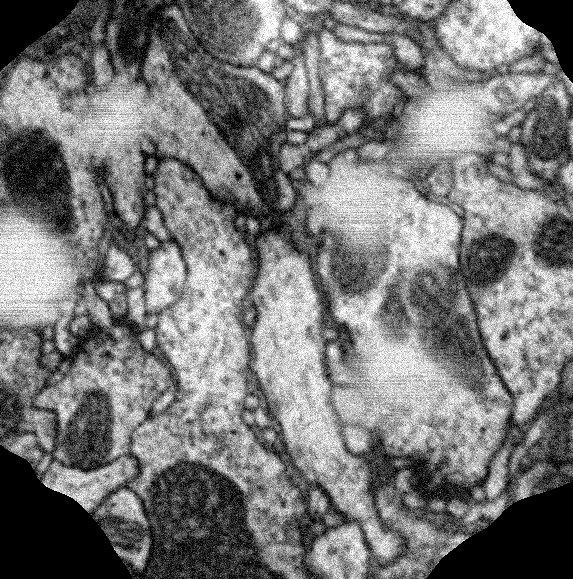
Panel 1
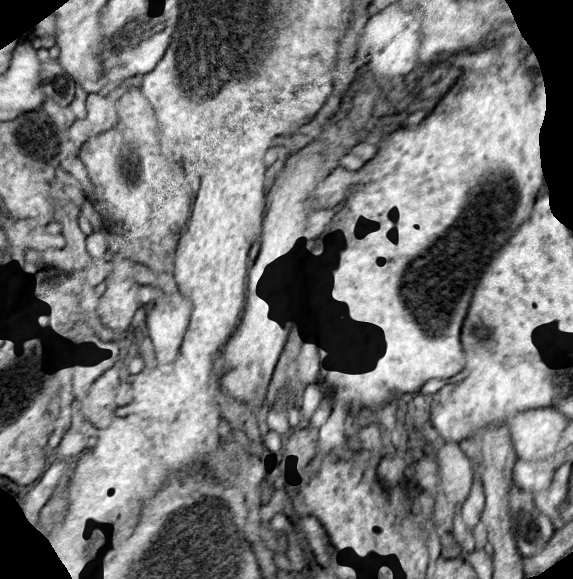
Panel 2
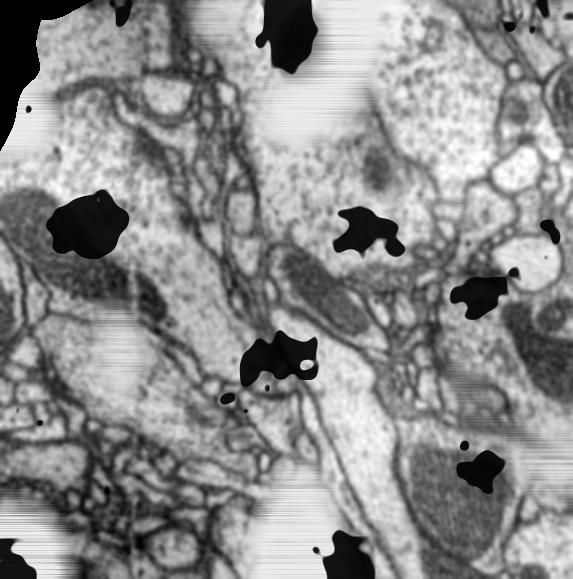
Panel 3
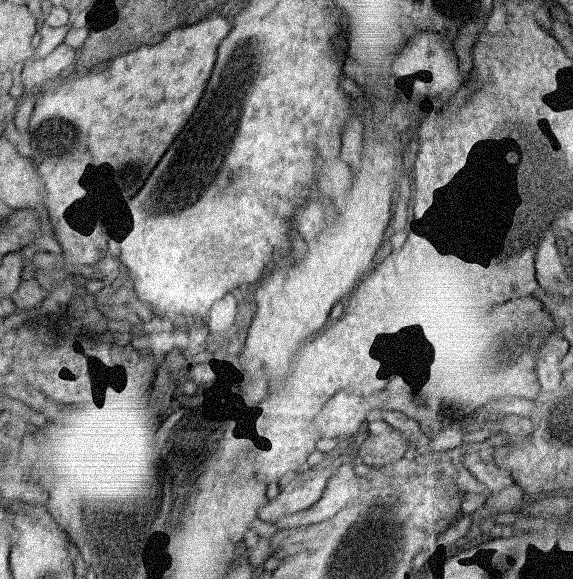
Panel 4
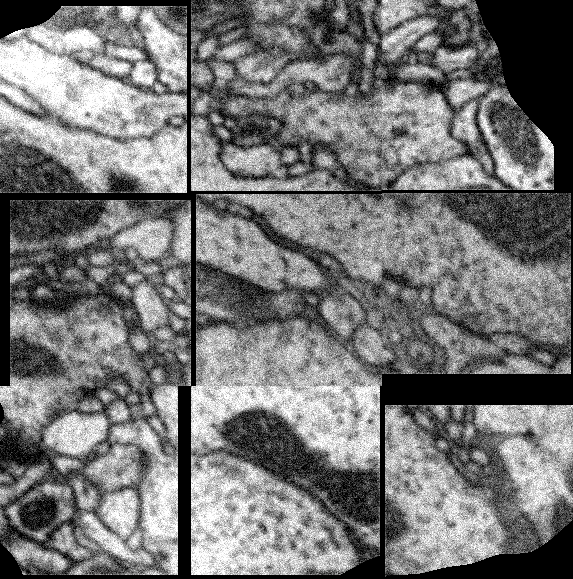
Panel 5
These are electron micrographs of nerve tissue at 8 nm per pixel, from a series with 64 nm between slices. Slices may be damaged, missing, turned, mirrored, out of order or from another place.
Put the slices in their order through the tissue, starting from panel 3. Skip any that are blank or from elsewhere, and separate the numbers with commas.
3, 5, 2, 4, 1

